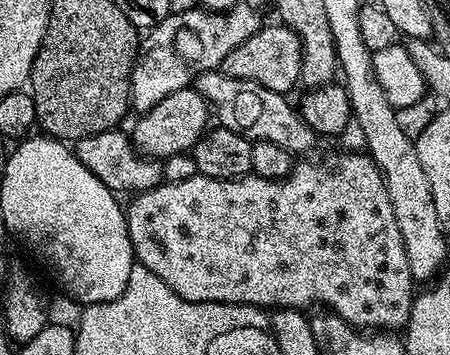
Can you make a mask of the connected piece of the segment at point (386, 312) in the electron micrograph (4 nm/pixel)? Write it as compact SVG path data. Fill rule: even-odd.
M359 151L360 153L340 153L337 157L332 157L329 161L304 161L308 159L300 159L293 164L287 177L257 177L249 175L247 177L234 177L225 179L223 177L201 177L199 175L190 179L182 179L181 181L169 181L162 183L158 187L154 187L145 193L137 193L131 198L132 201L126 205L126 216L128 218L128 234L130 235L130 243L135 260L139 264L145 265L150 271L154 271L154 275L158 275L158 279L162 279L162 283L166 283L166 287L170 287L187 301L217 301L219 305L242 305L245 307L259 307L265 311L273 311L278 309L299 309L308 311L311 305L320 305L325 310L337 313L342 319L346 319L346 323L350 323L355 329L361 331L400 331L407 326L410 319L410 311L414 300L414 282L410 275L410 263L406 263L406 247L402 243L402 231L398 231L398 219L394 219L394 207L390 207L390 195L386 191L386 183L384 177L380 174L380 168L374 164L367 152Z

